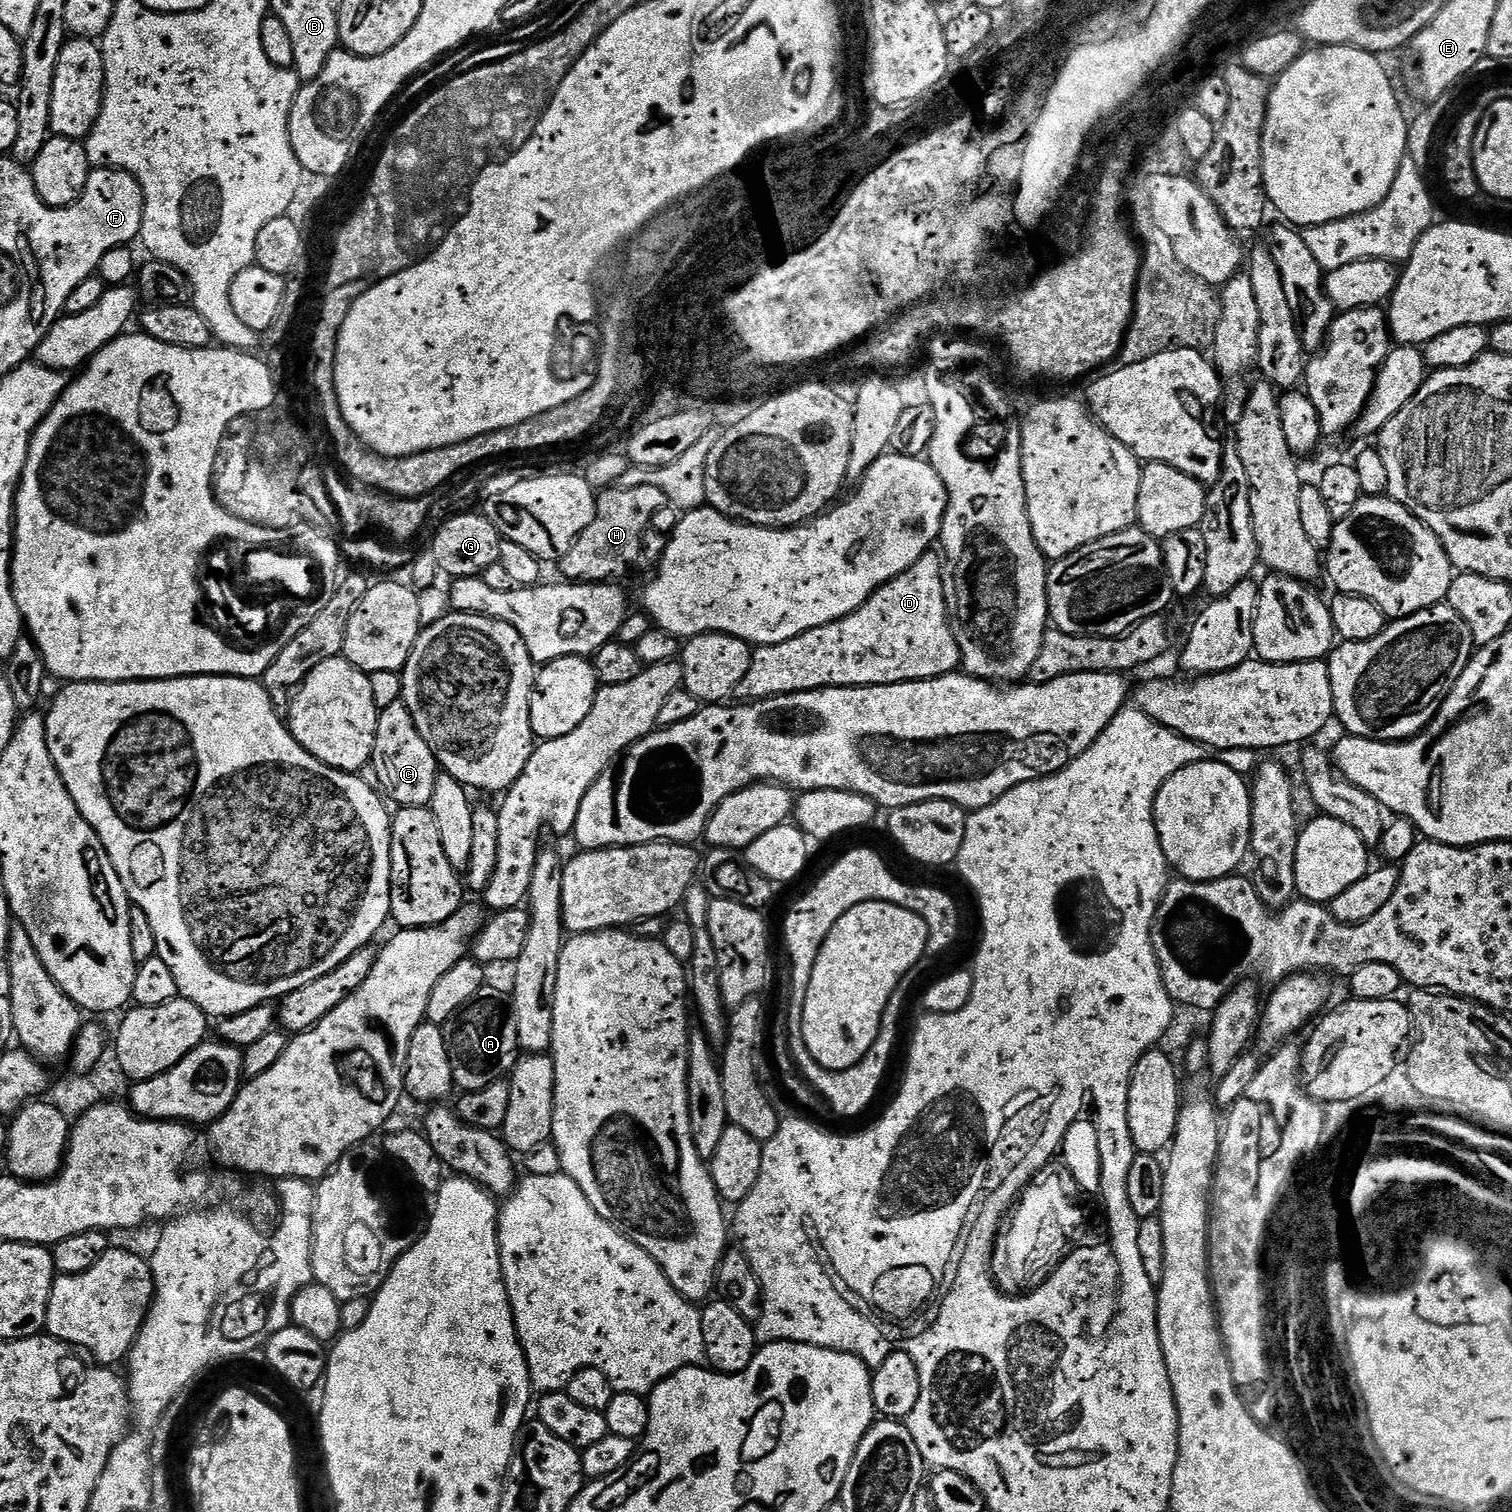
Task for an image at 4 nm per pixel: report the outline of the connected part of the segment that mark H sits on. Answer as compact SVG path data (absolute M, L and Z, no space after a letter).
M644 484L633 488L613 486L596 497L594 522L582 530L582 534L570 546L570 550L558 561L568 582L612 582L616 576L624 576L632 563L641 559L642 538L652 527L654 514L665 507L666 497L658 486Z

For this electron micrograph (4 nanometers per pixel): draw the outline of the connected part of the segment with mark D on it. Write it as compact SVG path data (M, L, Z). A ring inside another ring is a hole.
M930 550L910 570L898 574L890 582L886 582L880 588L877 588L874 595L865 602L858 610L854 610L846 618L836 620L828 624L825 628L815 628L798 638L790 638L781 644L762 644L752 653L750 670L746 670L746 678L738 682L734 696L737 701L751 702L754 700L765 700L771 696L781 696L787 692L809 692L815 688L869 688L871 684L905 684L915 680L933 680L939 676L951 676L961 667L960 651L958 642L952 639L950 625L948 622L948 607L944 605L944 565L939 555L935 556L935 551Z

